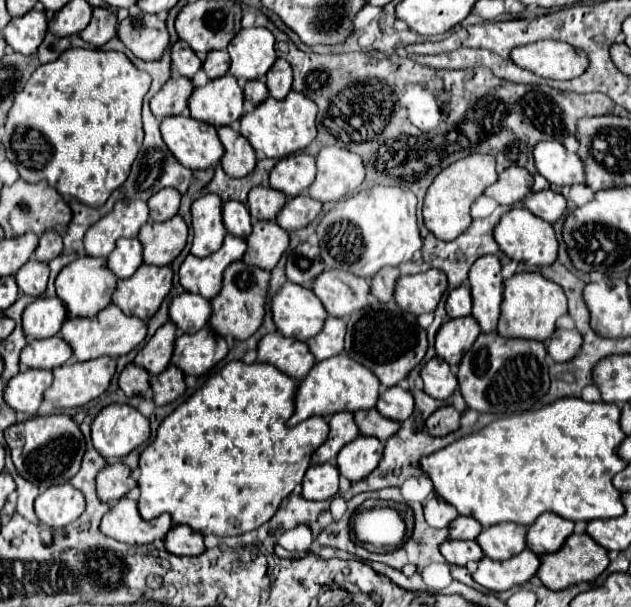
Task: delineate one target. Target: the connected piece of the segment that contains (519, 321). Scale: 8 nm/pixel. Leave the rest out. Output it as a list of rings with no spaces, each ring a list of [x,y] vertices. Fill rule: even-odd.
[[[520,272],[512,278],[504,280],[504,300],[502,314],[498,322],[498,334],[504,338],[530,338],[530,340],[548,340],[556,330],[556,320],[568,314],[566,294],[562,288],[550,280],[546,280],[538,272]]]

